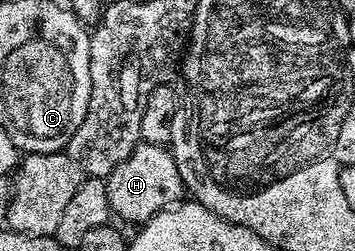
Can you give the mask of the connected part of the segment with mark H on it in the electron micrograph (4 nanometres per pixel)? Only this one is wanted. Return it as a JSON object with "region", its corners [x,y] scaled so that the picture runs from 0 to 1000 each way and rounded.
{"region":[[[394,562],[380,602],[296,713],[307,765],[313,849],[338,888],[414,884],[442,845],[468,837],[473,821],[496,817],[518,785],[521,745],[510,717],[510,685],[499,685],[493,625],[485,622],[470,582],[445,582]]]}

